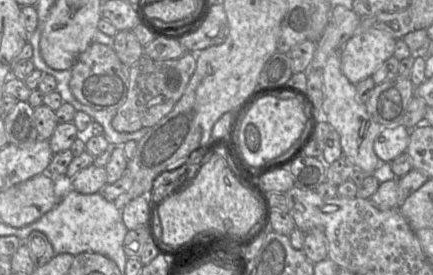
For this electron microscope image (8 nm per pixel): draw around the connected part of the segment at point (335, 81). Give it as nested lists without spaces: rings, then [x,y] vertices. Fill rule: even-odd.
[[[340,51],[329,56],[323,69],[323,117],[321,122],[328,122],[340,136],[342,155],[348,158],[356,168],[373,173],[384,163],[374,152],[375,138],[382,130],[382,126],[375,122],[366,110],[365,104],[359,100],[354,84],[343,75],[340,65]]]

